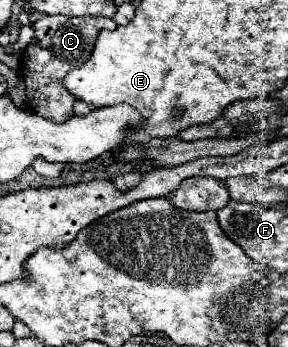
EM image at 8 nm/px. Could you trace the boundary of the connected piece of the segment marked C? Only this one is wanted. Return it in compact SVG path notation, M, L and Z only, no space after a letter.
M41 16L31 24L35 30L33 40L21 54L21 76L27 90L27 102L29 108L53 122L65 122L73 116L73 96L63 88L61 80L65 74L73 68L79 68L83 62L87 62L97 34L103 28L117 28L117 24L111 18L103 16L83 16L83 18L71 18L71 16Z

